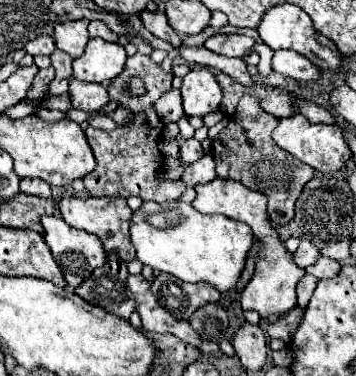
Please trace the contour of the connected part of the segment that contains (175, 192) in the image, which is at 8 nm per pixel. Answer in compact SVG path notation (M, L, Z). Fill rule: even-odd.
M136 53L134 57L128 57L124 71L110 81L110 85L108 85L110 101L116 101L120 107L128 109L134 117L126 125L118 125L112 131L102 131L96 127L88 127L84 131L88 143L94 151L94 157L96 157L96 167L94 167L94 171L90 171L84 177L84 185L94 197L132 197L132 195L138 195L144 201L162 203L162 201L176 201L184 193L186 185L180 179L178 179L178 185L172 181L160 181L158 173L156 173L156 171L164 169L164 157L158 149L158 141L162 137L164 123L160 121L160 117L154 109L154 103L170 87L172 87L172 73L164 71L158 63L154 63L150 57L140 55L140 53ZM130 75L140 75L144 79L146 95L132 99L130 95L126 95L122 91L122 85L126 79L130 79Z

